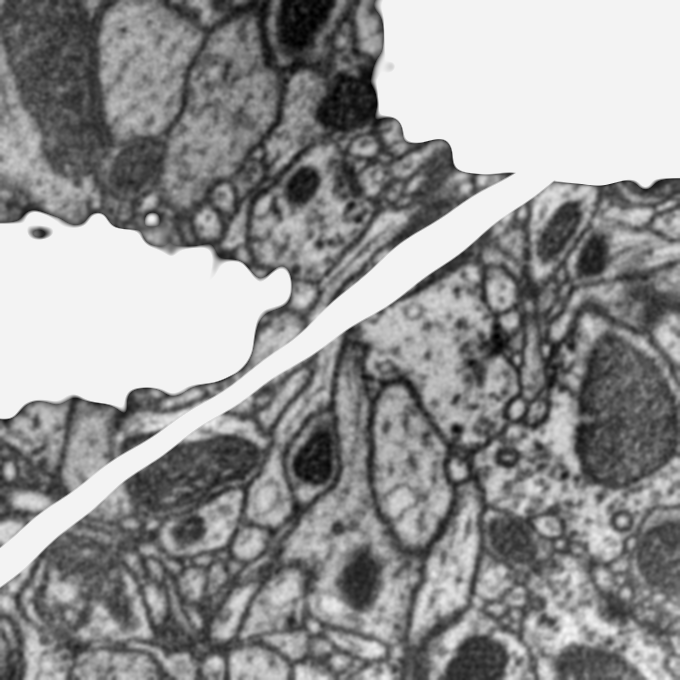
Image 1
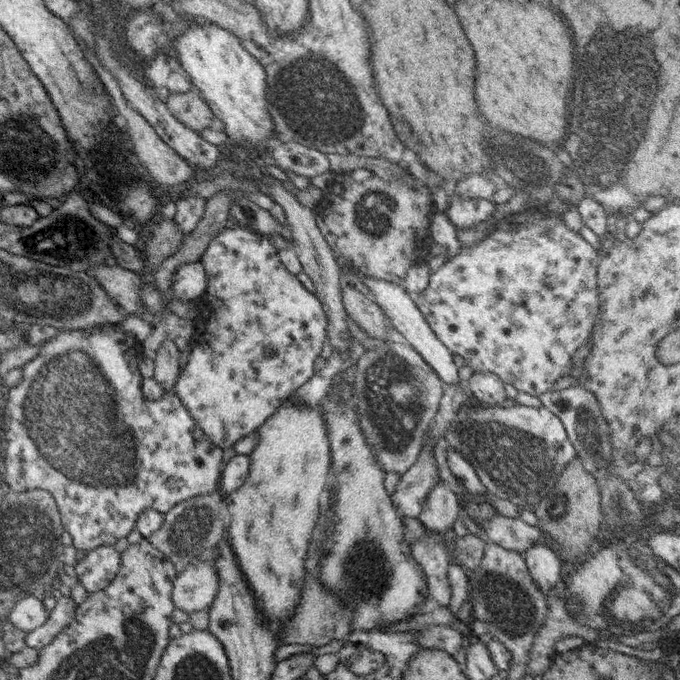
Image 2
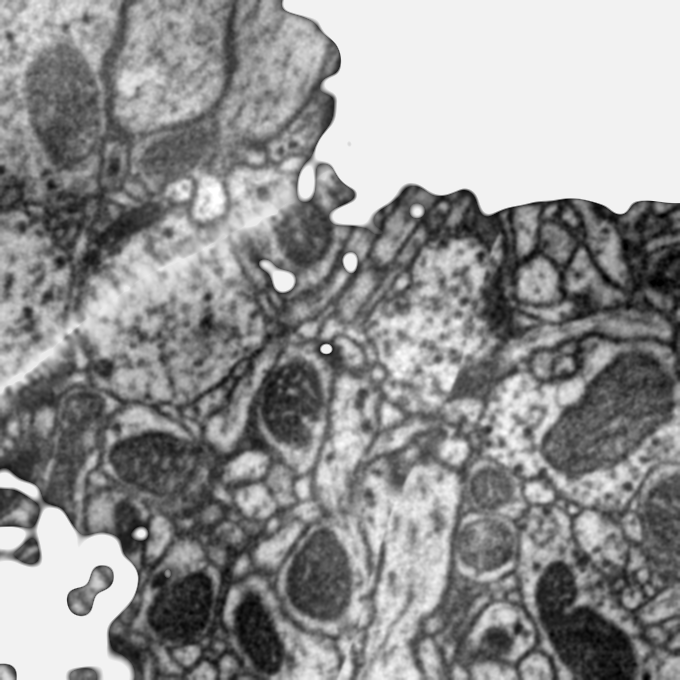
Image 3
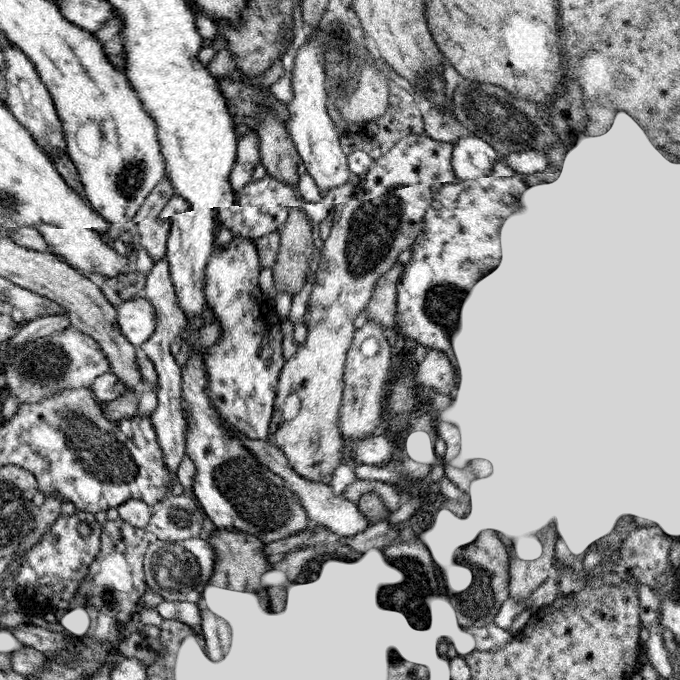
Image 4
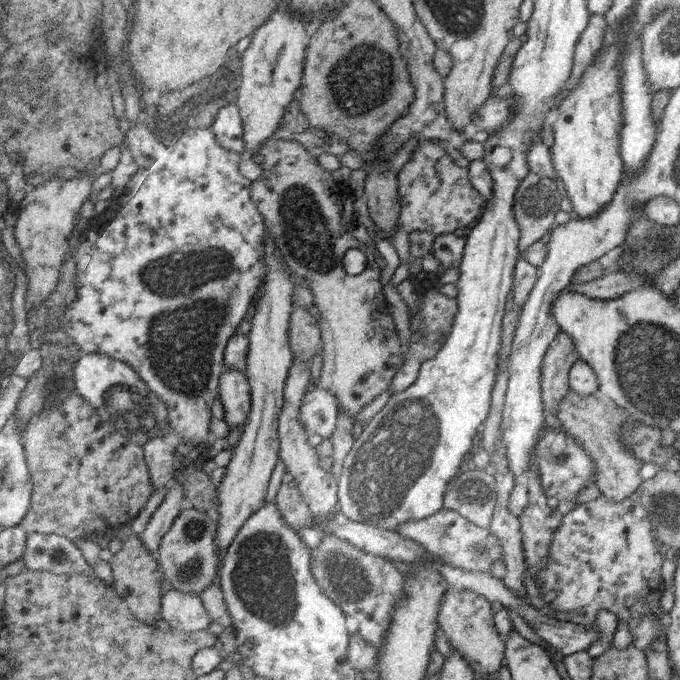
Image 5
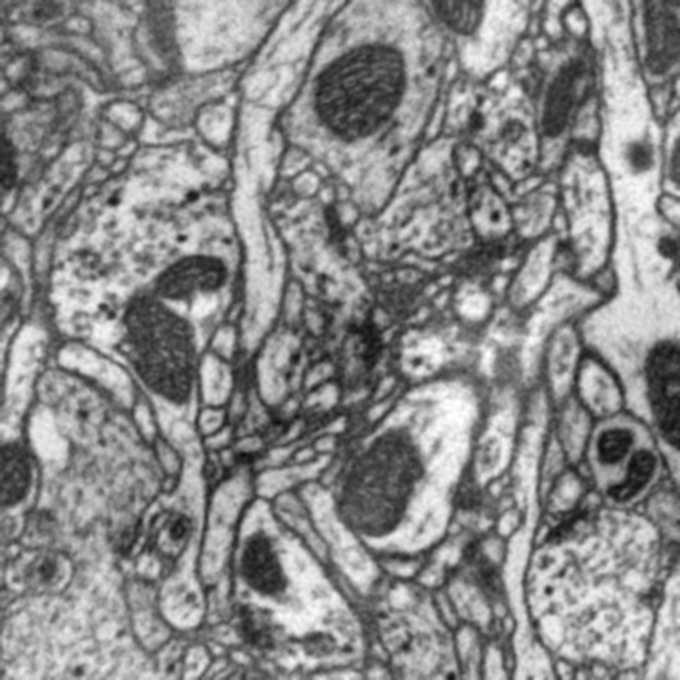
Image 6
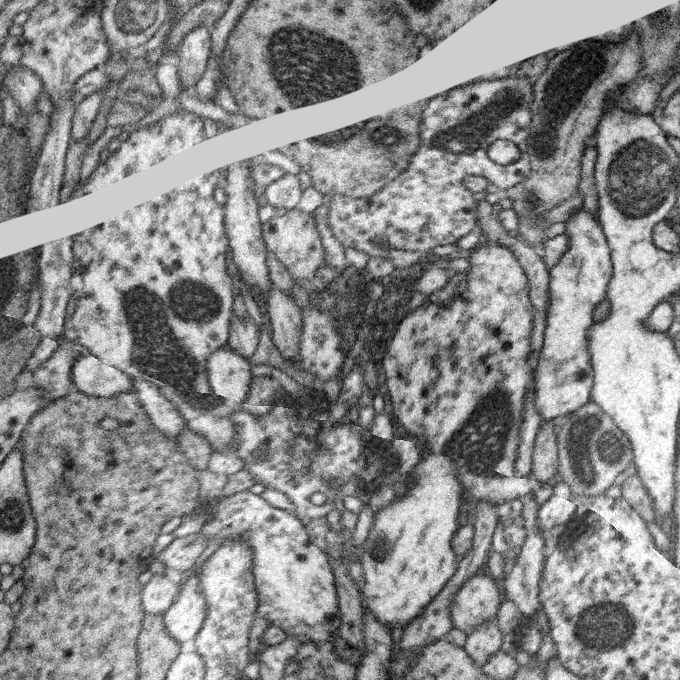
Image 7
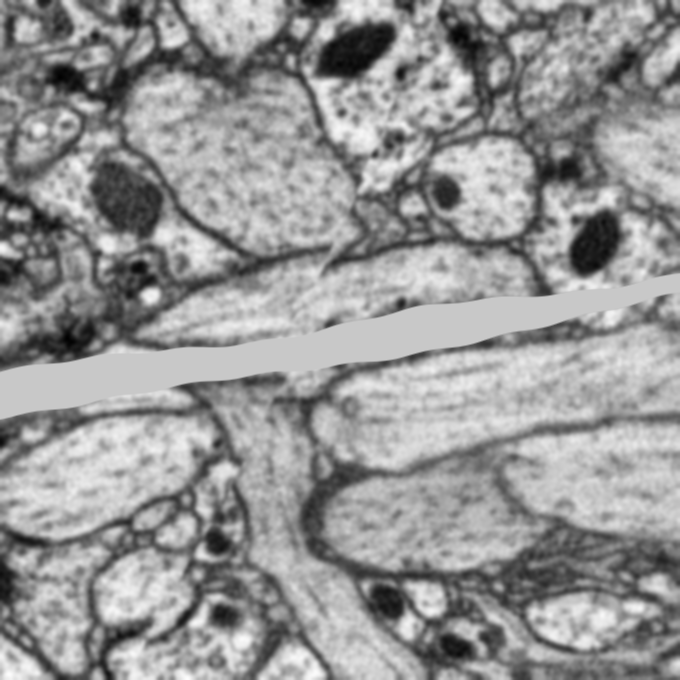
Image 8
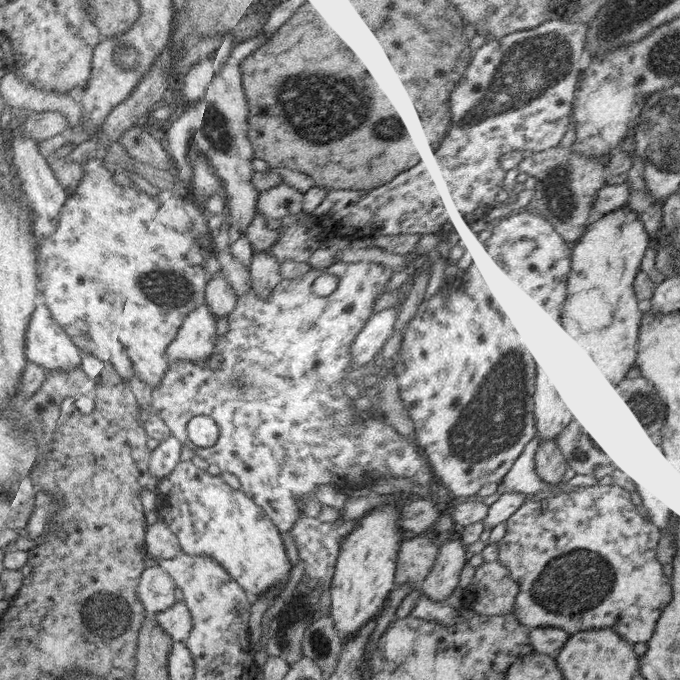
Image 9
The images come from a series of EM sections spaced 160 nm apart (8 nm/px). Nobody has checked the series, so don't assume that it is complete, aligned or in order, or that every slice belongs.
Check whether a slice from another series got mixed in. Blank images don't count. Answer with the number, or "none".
8

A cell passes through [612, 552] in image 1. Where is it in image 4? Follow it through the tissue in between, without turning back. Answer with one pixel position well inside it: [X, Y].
[76, 449]

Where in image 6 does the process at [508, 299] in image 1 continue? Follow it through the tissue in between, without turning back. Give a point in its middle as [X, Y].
[661, 350]

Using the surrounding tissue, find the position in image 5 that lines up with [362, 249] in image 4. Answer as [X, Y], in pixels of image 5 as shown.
[311, 241]

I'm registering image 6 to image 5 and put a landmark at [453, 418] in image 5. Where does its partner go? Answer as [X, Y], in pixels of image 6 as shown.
[459, 431]

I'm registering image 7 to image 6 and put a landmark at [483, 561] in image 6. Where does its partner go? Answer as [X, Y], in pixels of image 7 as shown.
[495, 588]

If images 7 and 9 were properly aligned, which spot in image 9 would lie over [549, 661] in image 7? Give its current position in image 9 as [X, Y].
[509, 622]

